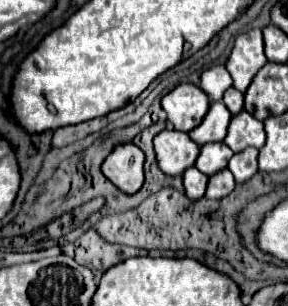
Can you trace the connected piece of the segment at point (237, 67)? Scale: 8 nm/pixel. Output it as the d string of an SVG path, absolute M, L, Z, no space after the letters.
M251 29L235 39L235 47L227 61L227 71L233 77L233 87L241 93L247 91L251 79L267 63L263 51L263 33L261 29Z

